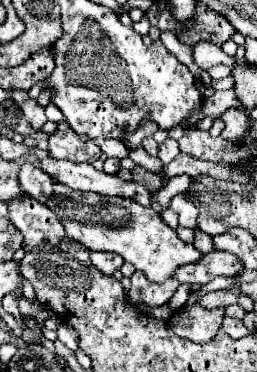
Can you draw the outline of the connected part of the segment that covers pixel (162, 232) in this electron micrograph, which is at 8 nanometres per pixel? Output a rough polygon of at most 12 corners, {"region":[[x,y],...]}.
{"region":[[57,182],[67,238],[151,282],[203,256],[153,208]]}

